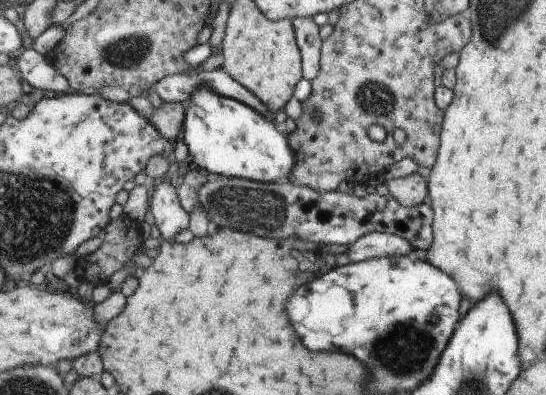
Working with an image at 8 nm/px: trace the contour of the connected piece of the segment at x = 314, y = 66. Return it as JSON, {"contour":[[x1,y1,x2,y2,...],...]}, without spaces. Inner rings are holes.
{"contour":[[311,18,291,19,294,29,294,38,300,53,302,77,312,80,318,72,320,58,320,42,318,26]]}

